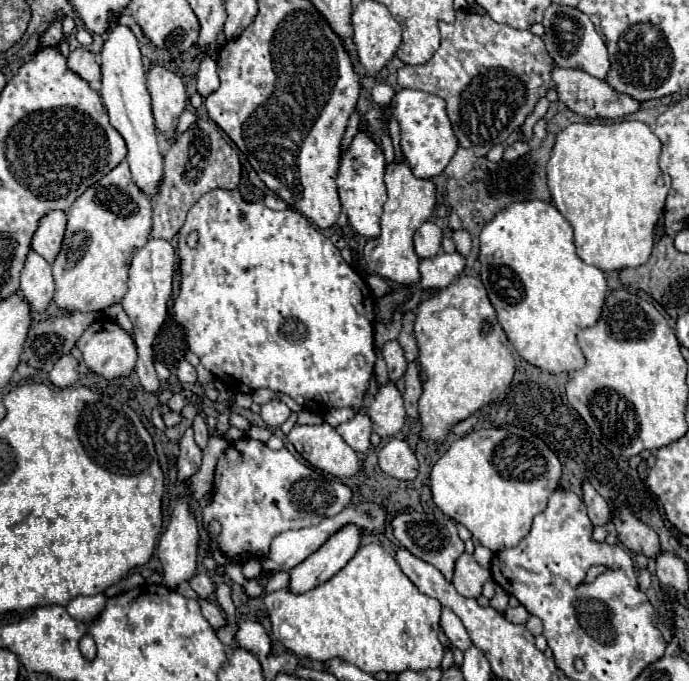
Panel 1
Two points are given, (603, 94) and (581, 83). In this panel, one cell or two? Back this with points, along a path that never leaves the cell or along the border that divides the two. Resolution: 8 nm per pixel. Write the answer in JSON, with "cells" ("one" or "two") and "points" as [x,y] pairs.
{"cells":"one","points":[[592,85]]}

